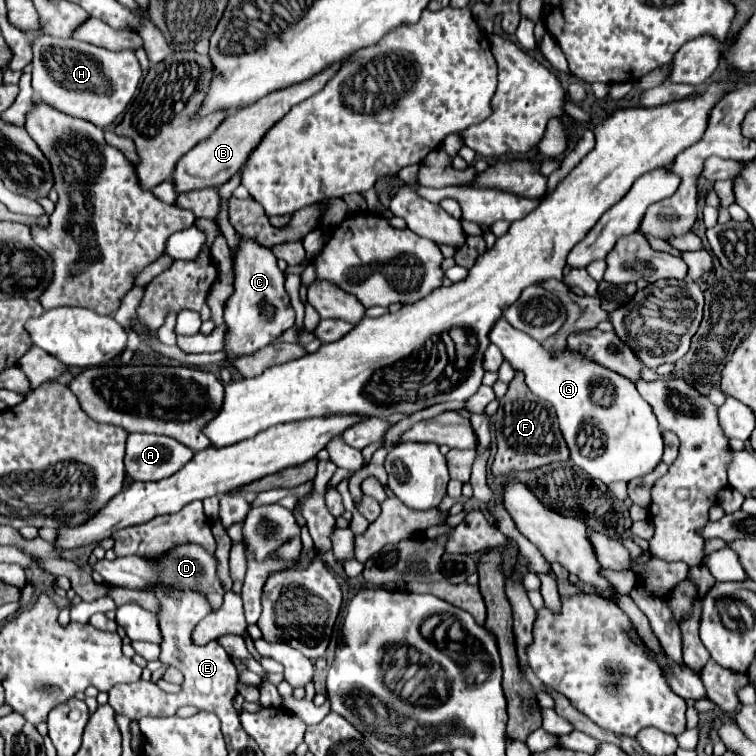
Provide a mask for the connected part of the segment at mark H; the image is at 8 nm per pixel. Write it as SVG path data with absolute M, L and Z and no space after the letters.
M38 35L32 41L32 53L32 89L36 97L98 127L108 127L126 109L142 77L140 63L132 51L108 51L76 39Z

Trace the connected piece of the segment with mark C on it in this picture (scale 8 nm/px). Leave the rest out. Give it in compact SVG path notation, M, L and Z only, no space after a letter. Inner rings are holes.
M240 237L234 249L234 293L224 305L224 323L228 327L228 341L224 341L222 351L228 363L266 347L294 325L294 309L284 289L284 273L278 269L272 249L256 245L252 237ZM248 303L254 313L248 313Z

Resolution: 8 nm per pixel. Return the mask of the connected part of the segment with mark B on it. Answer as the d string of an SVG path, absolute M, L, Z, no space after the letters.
M340 63L328 67L326 71L318 73L316 77L312 77L308 81L302 81L300 85L292 85L288 89L280 89L280 93L270 93L268 97L262 97L262 101L256 101L256 105L248 105L248 107L240 109L238 113L230 113L214 129L214 133L208 139L204 139L198 145L194 145L178 161L178 165L176 165L174 173L172 173L172 183L176 187L176 193L186 193L186 191L194 191L194 189L208 189L208 187L220 187L222 183L226 183L232 175L238 173L238 169L248 159L248 153L260 143L264 133L276 121L280 121L290 111L290 107L298 105L300 101L304 101L310 95L318 93L330 81L330 77L336 73L338 67L340 67Z

